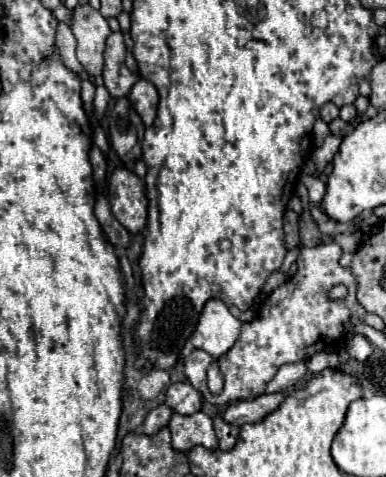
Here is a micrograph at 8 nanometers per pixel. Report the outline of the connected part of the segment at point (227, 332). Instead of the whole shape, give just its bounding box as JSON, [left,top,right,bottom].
[190,300,242,358]

